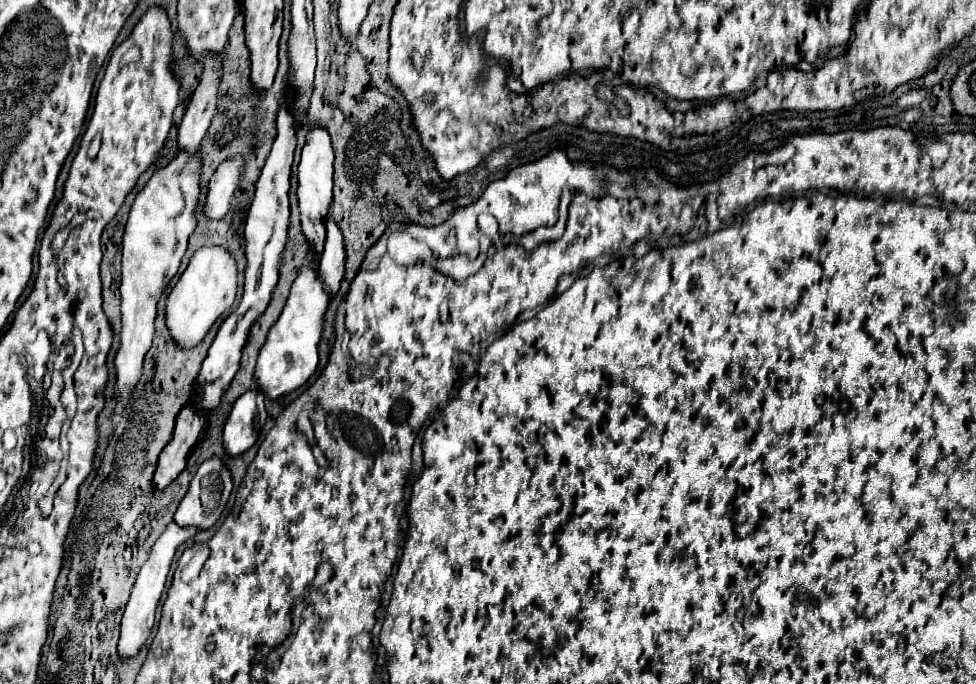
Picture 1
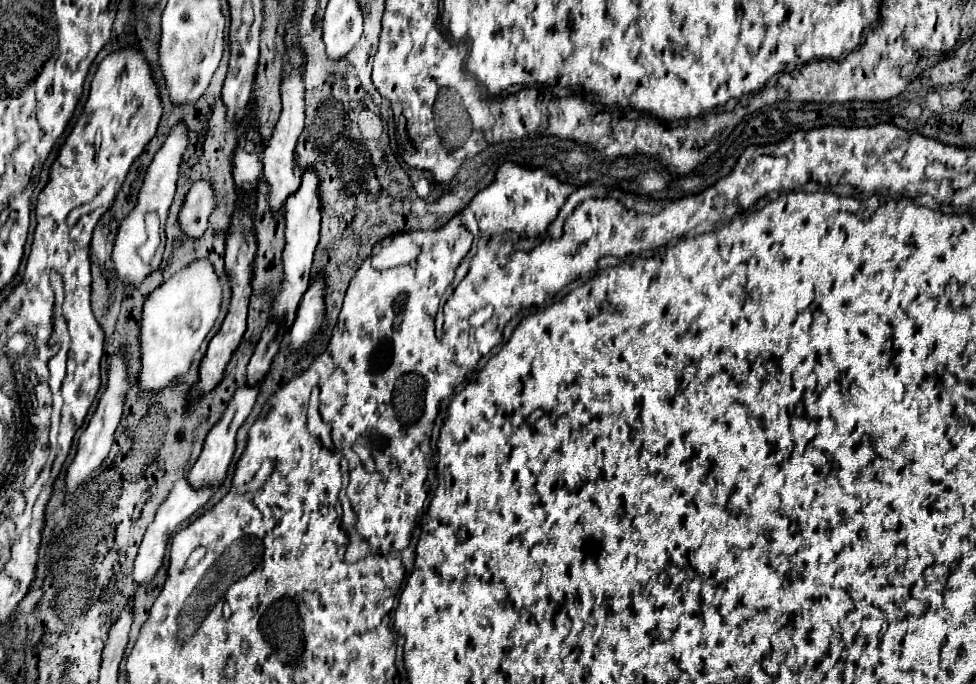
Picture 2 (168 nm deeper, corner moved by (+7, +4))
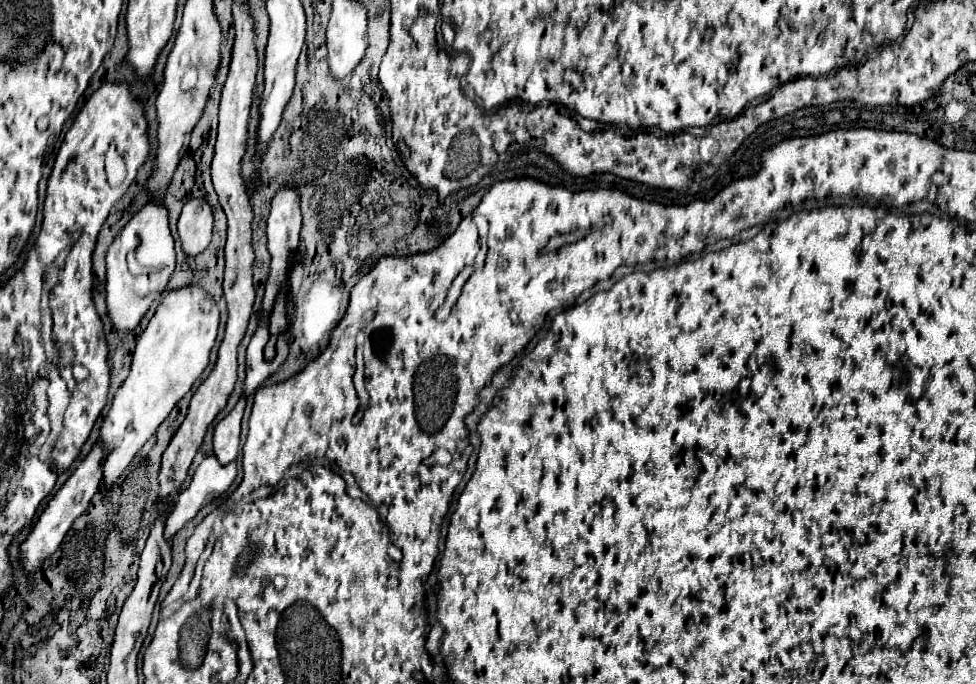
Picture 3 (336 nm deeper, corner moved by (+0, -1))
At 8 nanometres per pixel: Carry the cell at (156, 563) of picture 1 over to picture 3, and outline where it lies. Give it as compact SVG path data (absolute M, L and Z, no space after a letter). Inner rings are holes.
M207 455L203 463L195 469L191 485L177 495L171 511L165 517L165 539L171 541L175 533L191 521L201 507L209 505L217 495L225 493L237 477L235 463L219 465L215 455Z

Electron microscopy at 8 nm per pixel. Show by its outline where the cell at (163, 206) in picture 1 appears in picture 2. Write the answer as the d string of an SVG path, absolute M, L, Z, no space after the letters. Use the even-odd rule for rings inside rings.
M116 354L112 358L112 364L110 364L110 372L108 372L108 386L100 398L100 404L98 404L98 410L96 414L92 416L88 428L82 432L80 440L78 440L78 452L72 460L72 464L68 466L66 470L66 478L64 478L64 494L70 494L74 492L94 470L100 468L100 464L104 462L104 458L108 456L110 452L110 446L114 442L114 430L120 422L120 416L122 416L122 406L124 406L124 396L126 396L126 390L128 390L128 380L126 380L126 374L128 374L128 366L124 362L124 356Z

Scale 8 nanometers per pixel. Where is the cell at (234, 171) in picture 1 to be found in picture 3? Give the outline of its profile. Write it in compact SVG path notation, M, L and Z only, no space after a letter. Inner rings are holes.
M187 201L183 205L177 229L181 231L181 245L187 255L199 255L205 251L213 237L213 213L207 201Z

